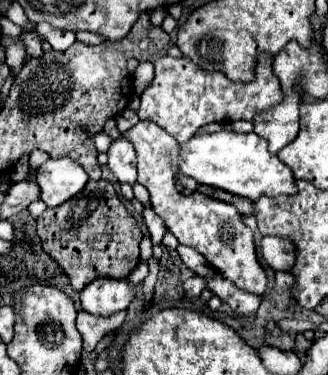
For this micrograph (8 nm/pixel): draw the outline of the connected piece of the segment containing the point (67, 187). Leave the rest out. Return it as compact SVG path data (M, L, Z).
M60 157L42 163L36 169L34 181L40 187L40 199L48 207L58 207L86 185L88 175L74 159Z

